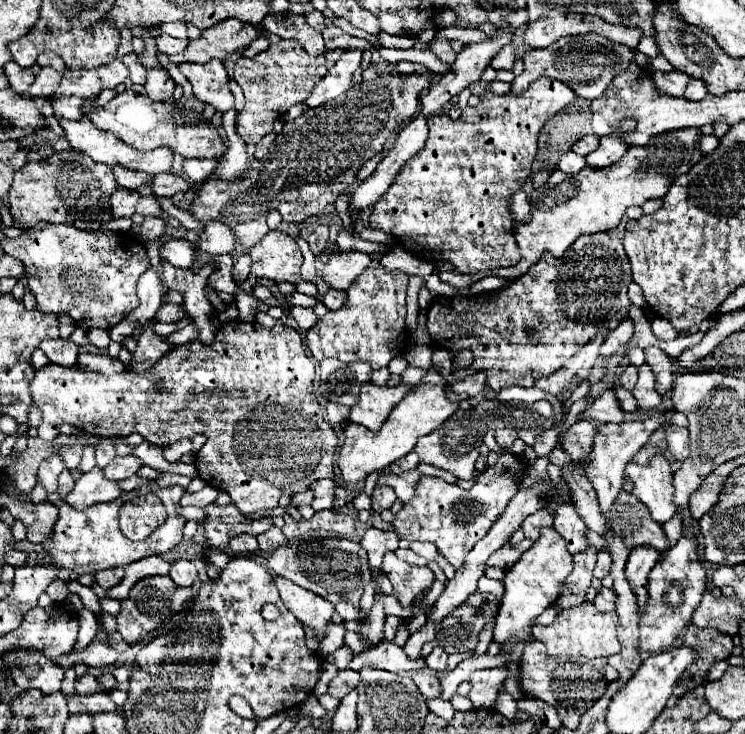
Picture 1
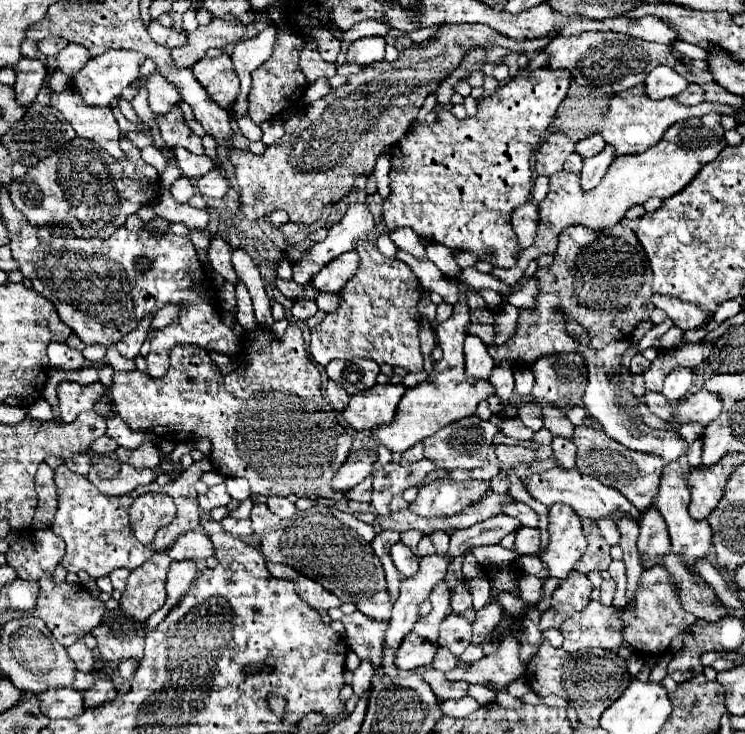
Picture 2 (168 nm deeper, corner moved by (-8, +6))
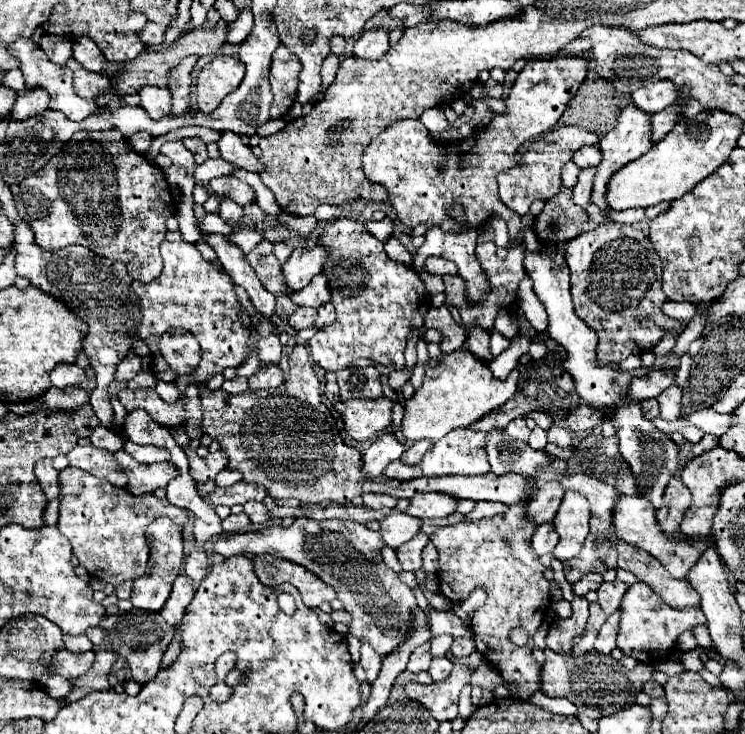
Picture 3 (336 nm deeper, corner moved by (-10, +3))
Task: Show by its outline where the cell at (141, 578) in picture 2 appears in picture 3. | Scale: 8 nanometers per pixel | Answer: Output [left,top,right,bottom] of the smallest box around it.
[131,517,183,611]

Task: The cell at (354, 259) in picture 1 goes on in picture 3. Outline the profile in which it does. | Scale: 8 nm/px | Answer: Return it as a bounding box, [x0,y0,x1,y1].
[289,273,331,307]

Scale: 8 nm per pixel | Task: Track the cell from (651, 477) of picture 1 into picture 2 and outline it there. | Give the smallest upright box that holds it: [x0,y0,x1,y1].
[653,462,711,566]

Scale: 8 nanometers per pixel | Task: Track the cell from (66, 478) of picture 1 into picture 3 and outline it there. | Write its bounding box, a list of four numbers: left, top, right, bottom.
[67,445,127,487]

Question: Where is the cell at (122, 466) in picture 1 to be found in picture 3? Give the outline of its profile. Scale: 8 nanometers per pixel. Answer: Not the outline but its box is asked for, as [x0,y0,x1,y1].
[125,441,167,463]

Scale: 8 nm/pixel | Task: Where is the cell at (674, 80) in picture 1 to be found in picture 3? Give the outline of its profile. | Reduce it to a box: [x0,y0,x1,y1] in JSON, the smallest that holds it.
[633,81,675,113]

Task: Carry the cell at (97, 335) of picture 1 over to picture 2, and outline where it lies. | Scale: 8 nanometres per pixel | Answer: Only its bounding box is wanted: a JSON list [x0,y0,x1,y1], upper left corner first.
[105,344,135,370]

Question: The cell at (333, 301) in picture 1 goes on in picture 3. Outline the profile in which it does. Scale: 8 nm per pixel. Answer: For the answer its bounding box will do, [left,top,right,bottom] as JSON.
[315,303,335,329]

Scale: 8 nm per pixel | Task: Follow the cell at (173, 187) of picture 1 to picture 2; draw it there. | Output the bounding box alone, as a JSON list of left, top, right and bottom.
[193,168,229,198]

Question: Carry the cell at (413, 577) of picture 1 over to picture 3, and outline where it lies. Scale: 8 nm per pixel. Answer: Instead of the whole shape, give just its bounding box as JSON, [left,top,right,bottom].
[397,533,429,571]

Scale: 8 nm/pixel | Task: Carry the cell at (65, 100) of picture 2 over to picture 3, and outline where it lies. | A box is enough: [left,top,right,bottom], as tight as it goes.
[9,39,97,121]

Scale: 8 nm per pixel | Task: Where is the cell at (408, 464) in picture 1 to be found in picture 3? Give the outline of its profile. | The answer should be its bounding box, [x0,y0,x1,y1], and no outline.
[401,441,433,465]

